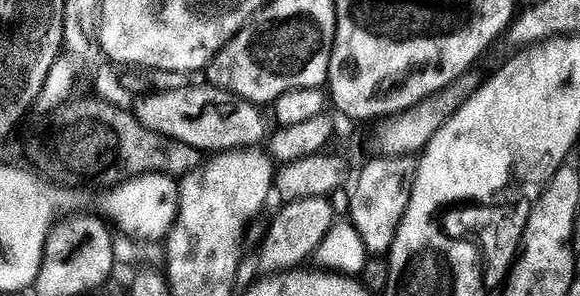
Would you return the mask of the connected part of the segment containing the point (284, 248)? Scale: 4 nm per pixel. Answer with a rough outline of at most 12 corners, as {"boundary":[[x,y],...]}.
{"boundary":[[331,200],[282,205],[259,250],[259,276],[300,267],[335,226]]}

